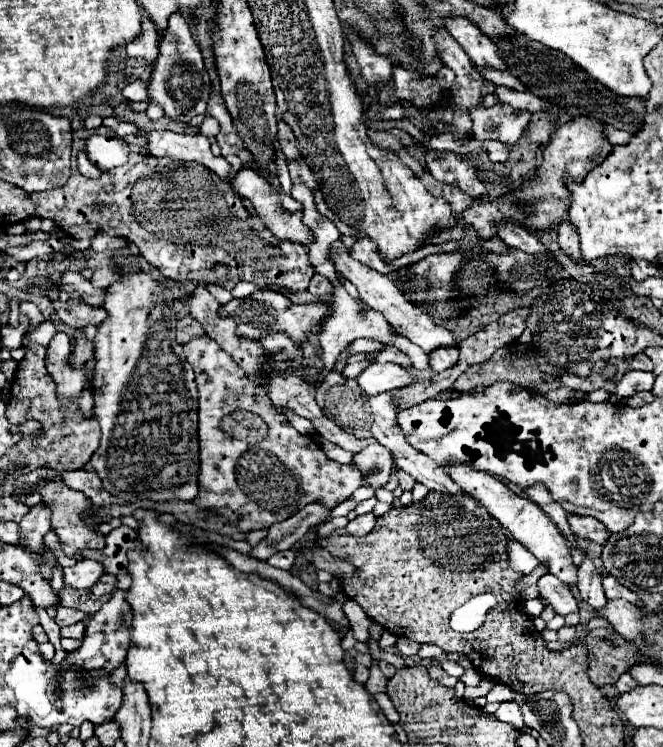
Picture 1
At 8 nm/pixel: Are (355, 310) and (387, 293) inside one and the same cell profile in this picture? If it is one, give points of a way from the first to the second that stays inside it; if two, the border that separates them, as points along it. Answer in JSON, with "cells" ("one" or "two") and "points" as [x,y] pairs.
{"cells":"two","points":[[359,299],[366,306],[381,312],[383,317],[390,323],[390,326],[392,326],[393,331],[399,332],[429,355]]}

